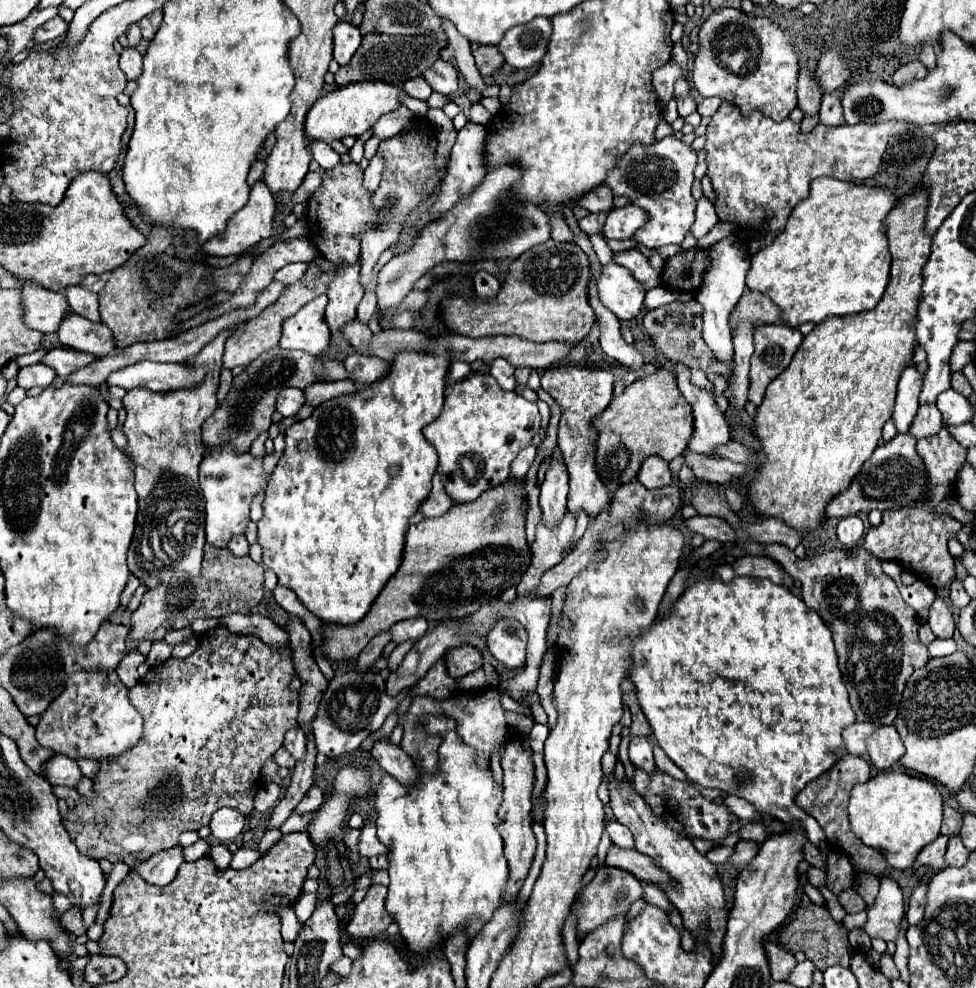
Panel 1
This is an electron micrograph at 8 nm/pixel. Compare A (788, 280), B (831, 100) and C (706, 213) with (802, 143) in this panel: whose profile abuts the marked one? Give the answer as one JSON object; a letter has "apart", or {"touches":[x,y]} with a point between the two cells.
{"A":{"touches":[809,190]},"B":{"touches":[831,125]},"C":{"touches":[715,210]}}

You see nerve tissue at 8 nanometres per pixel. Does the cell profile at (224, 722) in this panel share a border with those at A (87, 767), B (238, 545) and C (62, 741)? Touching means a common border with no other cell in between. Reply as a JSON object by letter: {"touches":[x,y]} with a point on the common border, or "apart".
{"A":{"touches":[98,773]},"B":"apart","C":{"touches":[142,728]}}

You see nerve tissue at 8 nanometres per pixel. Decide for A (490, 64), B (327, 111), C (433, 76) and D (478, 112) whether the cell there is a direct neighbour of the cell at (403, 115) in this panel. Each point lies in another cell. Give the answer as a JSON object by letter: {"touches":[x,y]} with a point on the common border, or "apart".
{"A":"apart","B":{"touches":[385,113]},"C":"apart","D":"apart"}

